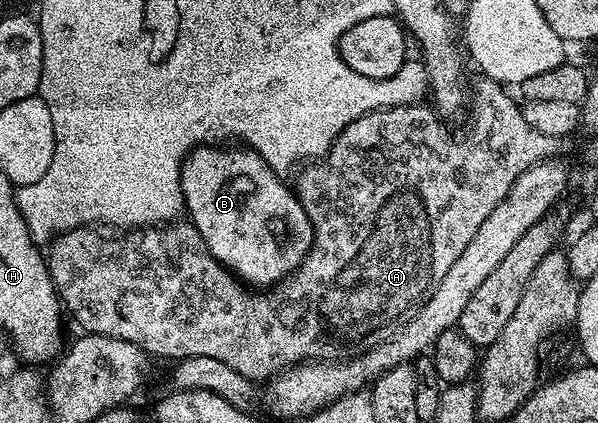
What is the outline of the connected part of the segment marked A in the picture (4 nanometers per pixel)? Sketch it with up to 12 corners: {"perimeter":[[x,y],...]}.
{"perimeter":[[493,78],[351,121],[258,293],[192,222],[47,247],[82,332],[250,381],[351,359],[560,152]]}

